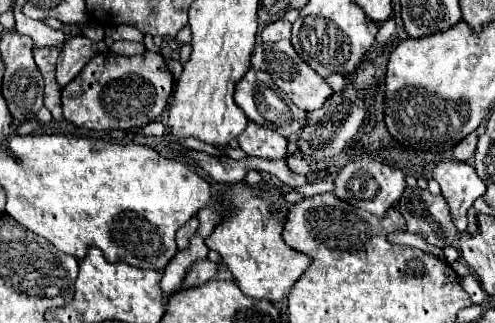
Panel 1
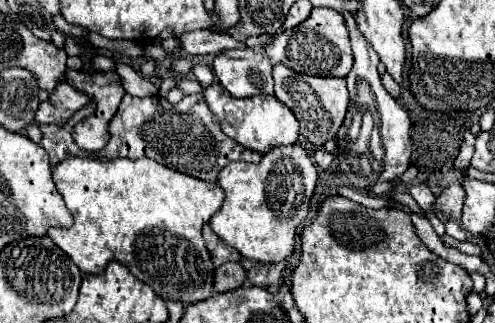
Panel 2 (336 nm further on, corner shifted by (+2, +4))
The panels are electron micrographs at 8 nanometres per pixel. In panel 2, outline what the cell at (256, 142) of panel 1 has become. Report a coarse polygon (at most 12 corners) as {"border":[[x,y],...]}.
{"border":[[204,88],[222,130],[266,154],[298,140],[298,120],[276,96],[234,98]]}

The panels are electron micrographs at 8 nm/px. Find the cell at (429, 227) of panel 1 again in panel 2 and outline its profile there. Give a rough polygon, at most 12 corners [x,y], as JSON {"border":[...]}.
{"border":[[450,184],[436,198],[436,216],[442,222],[460,220],[464,194]]}

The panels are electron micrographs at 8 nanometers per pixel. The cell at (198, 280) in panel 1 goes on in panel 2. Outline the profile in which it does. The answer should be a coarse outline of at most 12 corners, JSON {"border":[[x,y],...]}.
{"border":[[232,262],[216,268],[214,292],[244,286],[246,270]]}

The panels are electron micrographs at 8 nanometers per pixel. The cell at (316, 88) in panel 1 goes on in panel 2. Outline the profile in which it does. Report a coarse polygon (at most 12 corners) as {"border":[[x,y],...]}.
{"border":[[274,66],[274,96],[320,148],[348,110],[344,78]]}

